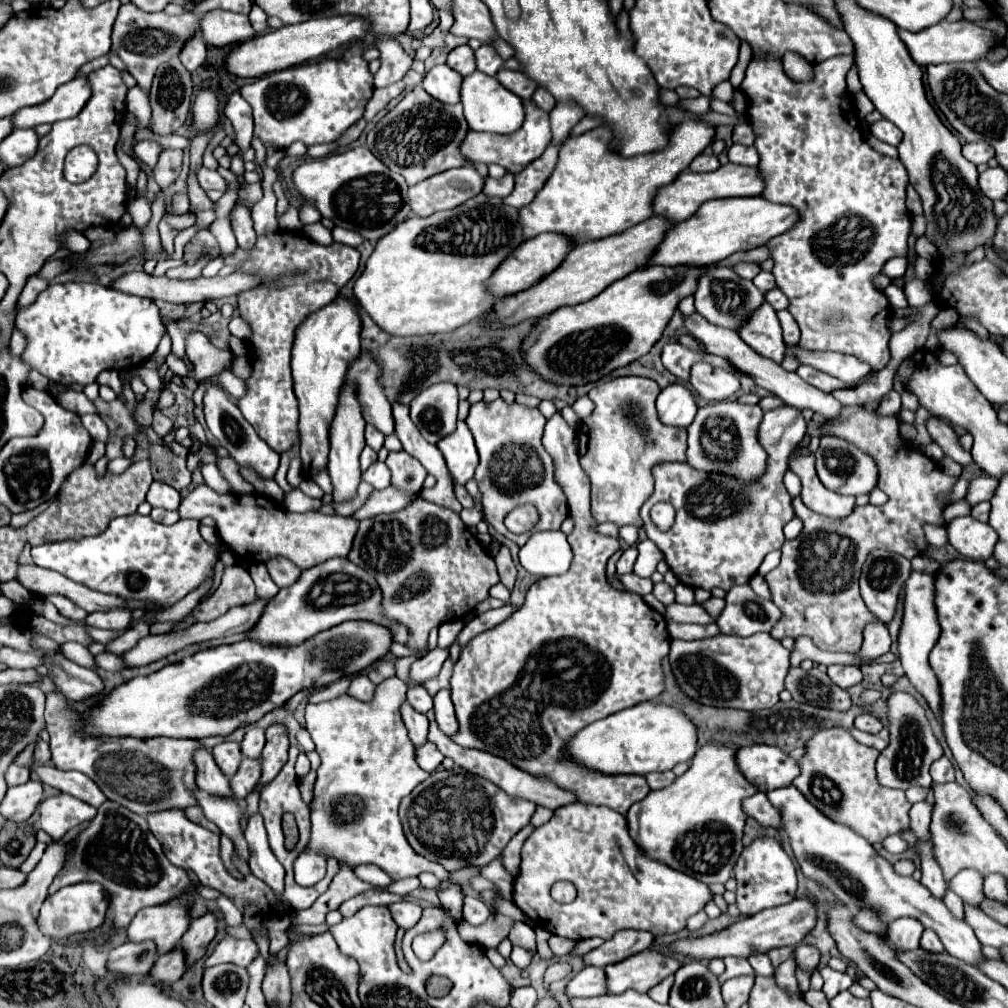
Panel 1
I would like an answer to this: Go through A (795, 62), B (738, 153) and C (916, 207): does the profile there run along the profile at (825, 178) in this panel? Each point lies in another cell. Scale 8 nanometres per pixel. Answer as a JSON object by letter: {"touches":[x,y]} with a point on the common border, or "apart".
{"A":{"touches":[791,76]},"B":{"touches":[758,154]},"C":{"touches":[905,201]}}

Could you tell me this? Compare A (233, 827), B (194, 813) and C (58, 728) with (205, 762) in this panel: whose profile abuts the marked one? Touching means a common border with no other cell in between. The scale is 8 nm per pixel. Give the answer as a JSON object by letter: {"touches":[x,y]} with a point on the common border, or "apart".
{"A":{"touches":[213,795]},"B":"apart","C":{"touches":[195,765]}}

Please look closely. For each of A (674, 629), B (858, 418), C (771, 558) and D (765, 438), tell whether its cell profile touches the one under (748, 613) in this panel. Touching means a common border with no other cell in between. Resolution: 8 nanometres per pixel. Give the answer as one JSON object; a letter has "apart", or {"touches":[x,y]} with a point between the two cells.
{"A":{"touches":[718,627]},"B":{"touches":[779,609]},"C":"apart","D":{"touches":[736,585]}}

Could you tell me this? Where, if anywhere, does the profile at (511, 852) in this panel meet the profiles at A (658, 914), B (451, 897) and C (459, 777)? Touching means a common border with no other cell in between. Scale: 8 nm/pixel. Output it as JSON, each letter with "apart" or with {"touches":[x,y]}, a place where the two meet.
{"A":{"touches":[520,852]},"B":"apart","C":{"touches":[511,838]}}

